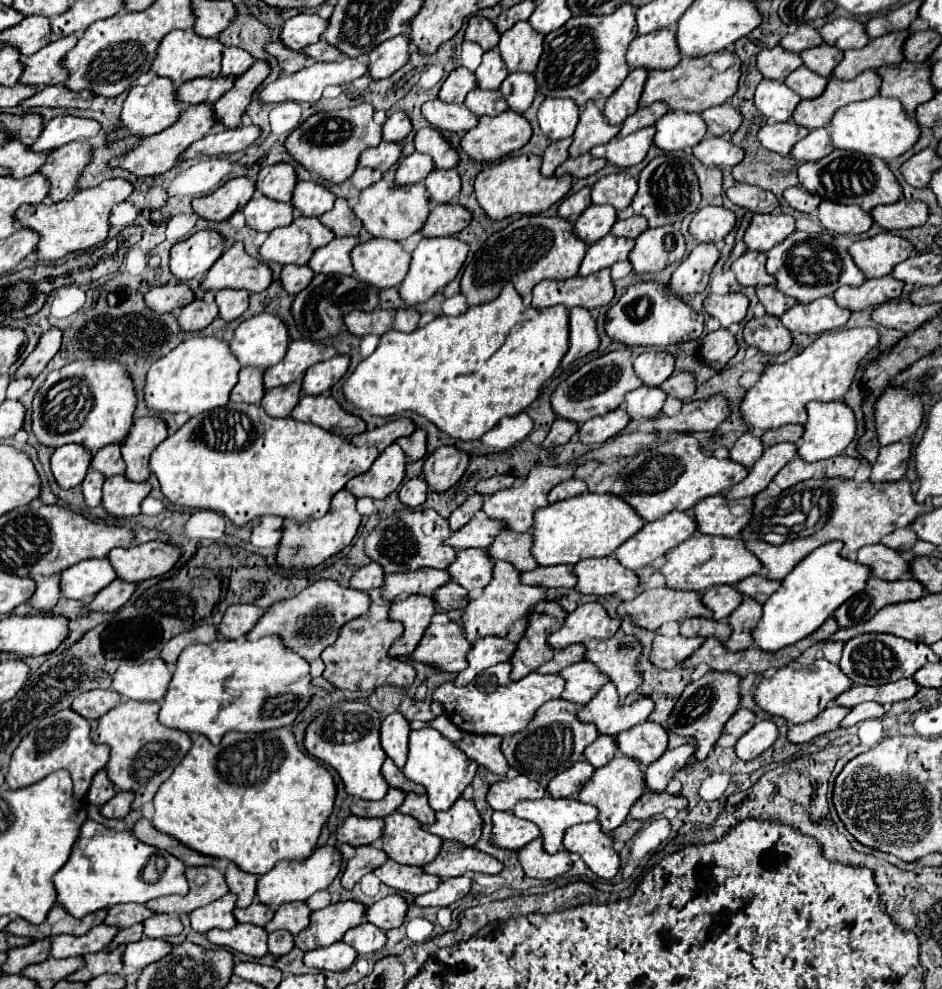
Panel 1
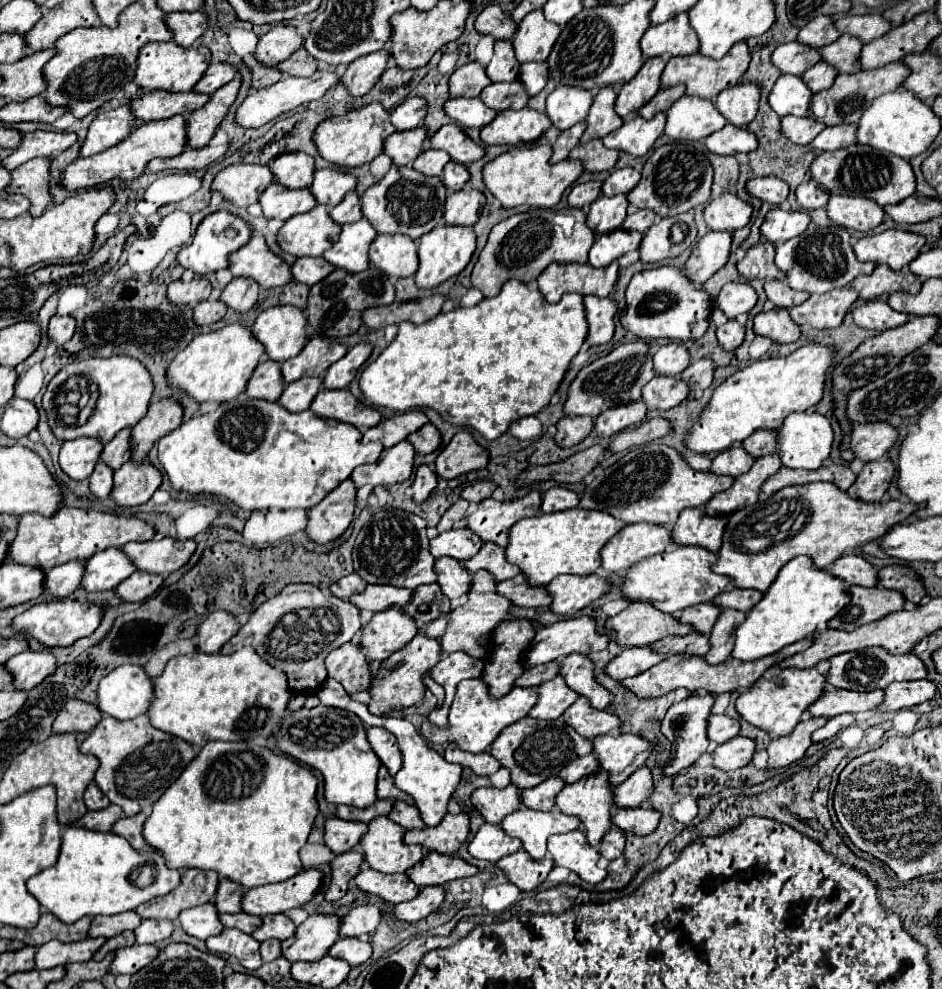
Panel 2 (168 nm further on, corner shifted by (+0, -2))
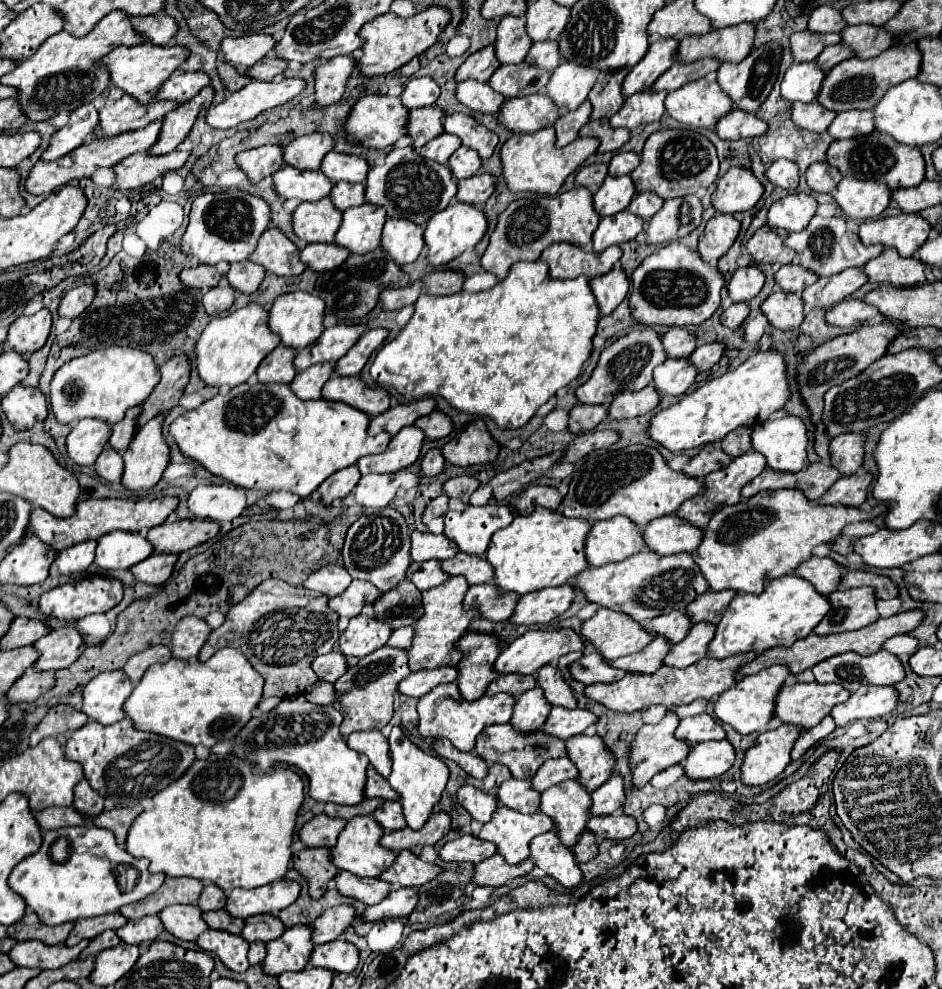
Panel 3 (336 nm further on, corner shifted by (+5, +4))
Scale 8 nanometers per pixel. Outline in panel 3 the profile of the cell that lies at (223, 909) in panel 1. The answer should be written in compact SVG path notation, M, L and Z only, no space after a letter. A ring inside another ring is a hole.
M175 904L167 906L159 914L165 930L175 934L181 940L197 940L199 934L203 934L209 926L205 926L203 912L197 904Z

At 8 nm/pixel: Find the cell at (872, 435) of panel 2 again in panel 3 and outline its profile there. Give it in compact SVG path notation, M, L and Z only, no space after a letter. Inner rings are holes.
M841 434L831 440L831 464L841 474L855 474L865 456L865 434Z

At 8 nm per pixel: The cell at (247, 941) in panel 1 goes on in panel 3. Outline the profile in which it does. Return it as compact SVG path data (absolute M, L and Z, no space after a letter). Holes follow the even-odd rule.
M205 930L197 938L197 946L205 952L217 954L221 962L235 972L245 972L249 968L247 962L249 944L239 934L229 934L223 930Z

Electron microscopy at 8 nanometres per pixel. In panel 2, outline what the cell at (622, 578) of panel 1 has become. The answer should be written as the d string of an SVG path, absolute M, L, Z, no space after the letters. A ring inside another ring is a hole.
M596 574L590 576L558 576L546 586L546 592L552 596L550 612L556 616L572 616L578 610L592 604L596 598L606 594L610 586L604 578Z

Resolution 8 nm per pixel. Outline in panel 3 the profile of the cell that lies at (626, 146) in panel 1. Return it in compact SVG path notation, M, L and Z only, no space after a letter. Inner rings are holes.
M637 92L633 96L629 96L621 110L617 114L611 116L609 124L611 128L627 128L629 132L633 132L637 126L641 124L651 124L651 122L659 122L661 116L665 114L665 92Z

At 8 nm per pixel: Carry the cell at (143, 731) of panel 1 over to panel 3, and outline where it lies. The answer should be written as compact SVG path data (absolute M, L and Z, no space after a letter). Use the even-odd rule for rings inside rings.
M129 718L111 726L103 726L93 720L87 722L67 740L65 756L81 762L91 788L119 806L133 806L153 798L159 790L177 780L195 760L193 746L143 730L133 730L133 722L129 722Z

